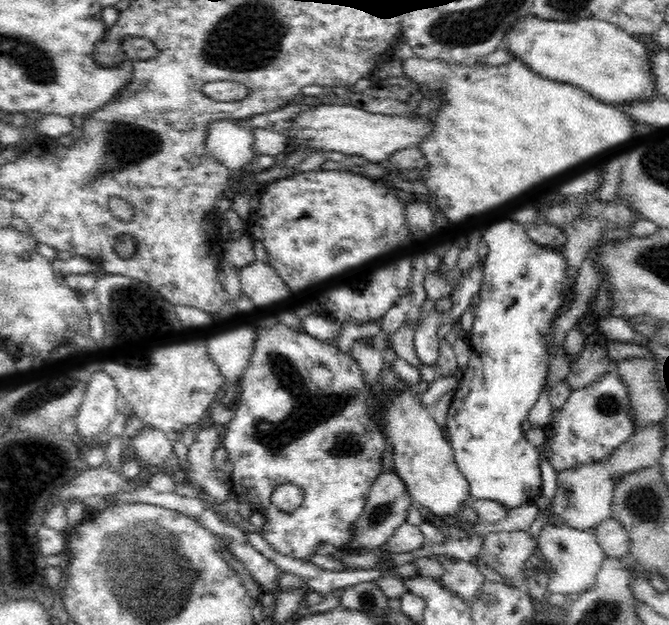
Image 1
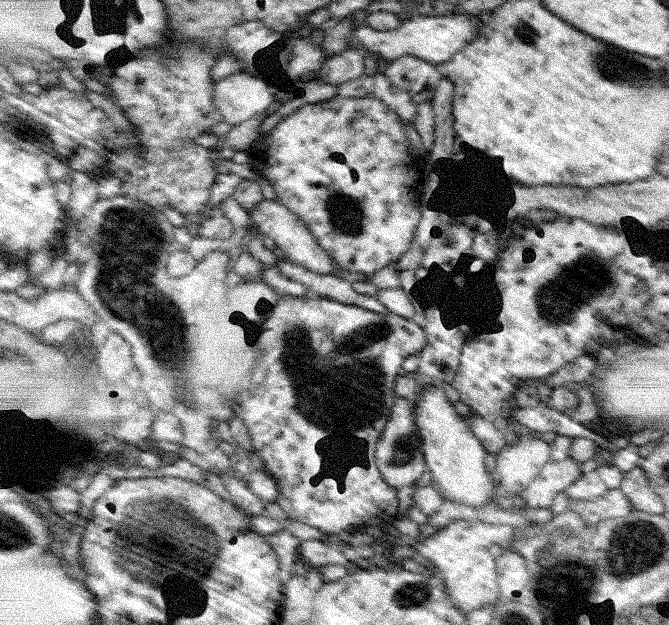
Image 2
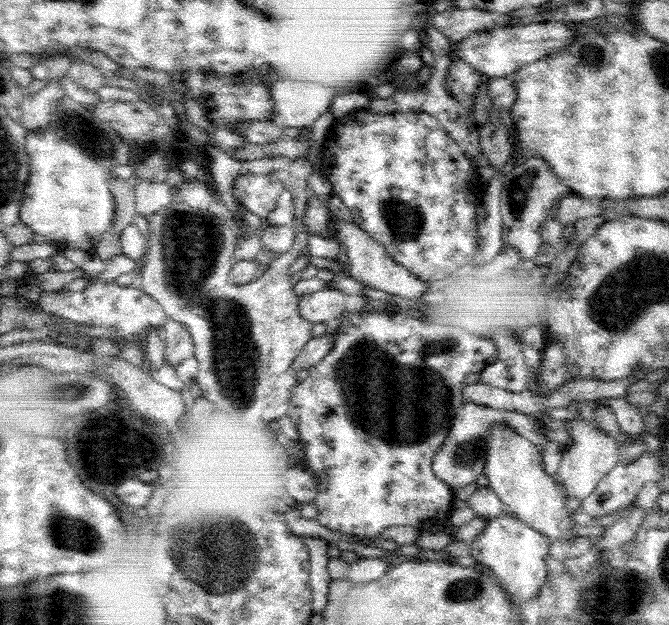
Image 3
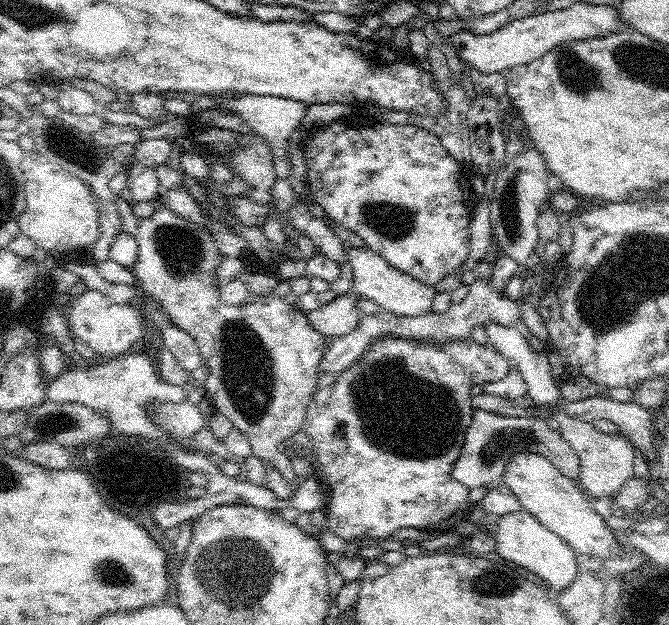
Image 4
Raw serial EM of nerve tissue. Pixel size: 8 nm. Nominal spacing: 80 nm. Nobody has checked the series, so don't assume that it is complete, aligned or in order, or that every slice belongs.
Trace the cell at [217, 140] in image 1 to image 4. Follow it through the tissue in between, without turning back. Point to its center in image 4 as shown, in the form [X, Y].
[271, 117]

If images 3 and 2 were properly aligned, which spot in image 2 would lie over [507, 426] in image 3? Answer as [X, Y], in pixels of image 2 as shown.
[445, 414]

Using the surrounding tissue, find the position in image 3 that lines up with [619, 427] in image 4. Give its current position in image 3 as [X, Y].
[618, 423]

